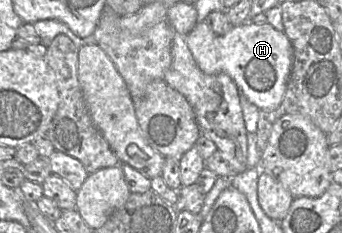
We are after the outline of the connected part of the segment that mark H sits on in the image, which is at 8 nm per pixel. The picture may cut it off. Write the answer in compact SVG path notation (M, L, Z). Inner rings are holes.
M198 22L186 35L186 42L200 70L208 75L225 73L236 83L240 94L261 111L272 111L282 102L293 62L293 48L284 32L269 23L244 23L233 26L225 35L217 35L205 22Z

